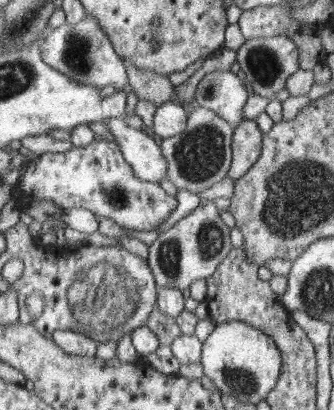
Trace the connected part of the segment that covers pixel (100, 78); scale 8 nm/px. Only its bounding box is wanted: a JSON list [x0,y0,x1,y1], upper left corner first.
[40,16,129,91]

